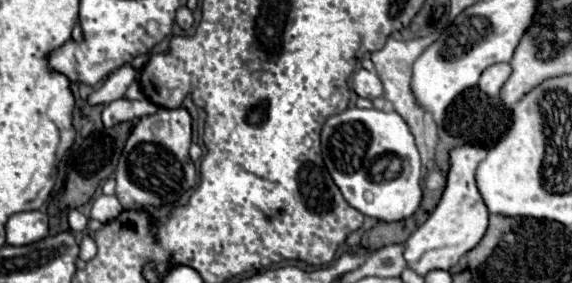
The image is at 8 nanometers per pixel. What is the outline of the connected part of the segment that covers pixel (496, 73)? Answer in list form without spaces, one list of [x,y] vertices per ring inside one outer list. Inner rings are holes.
[[[493,64],[493,66],[489,66],[489,68],[483,72],[483,76],[481,76],[481,80],[479,80],[479,88],[481,88],[487,96],[495,98],[495,96],[499,96],[499,92],[501,92],[503,84],[507,82],[509,74],[511,74],[511,66],[509,66],[509,64]]]

